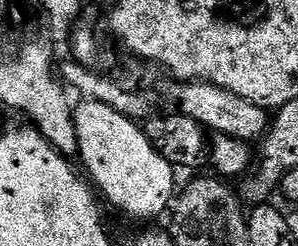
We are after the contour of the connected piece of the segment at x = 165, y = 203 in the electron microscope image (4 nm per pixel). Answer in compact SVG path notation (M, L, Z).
M82 100L79 105L74 108L78 156L86 167L85 175L100 196L102 191L101 199L134 220L157 221L154 219L171 207L176 196L174 165L154 149L135 121L124 118L124 114L112 110L112 106L104 106L104 102L96 100Z

